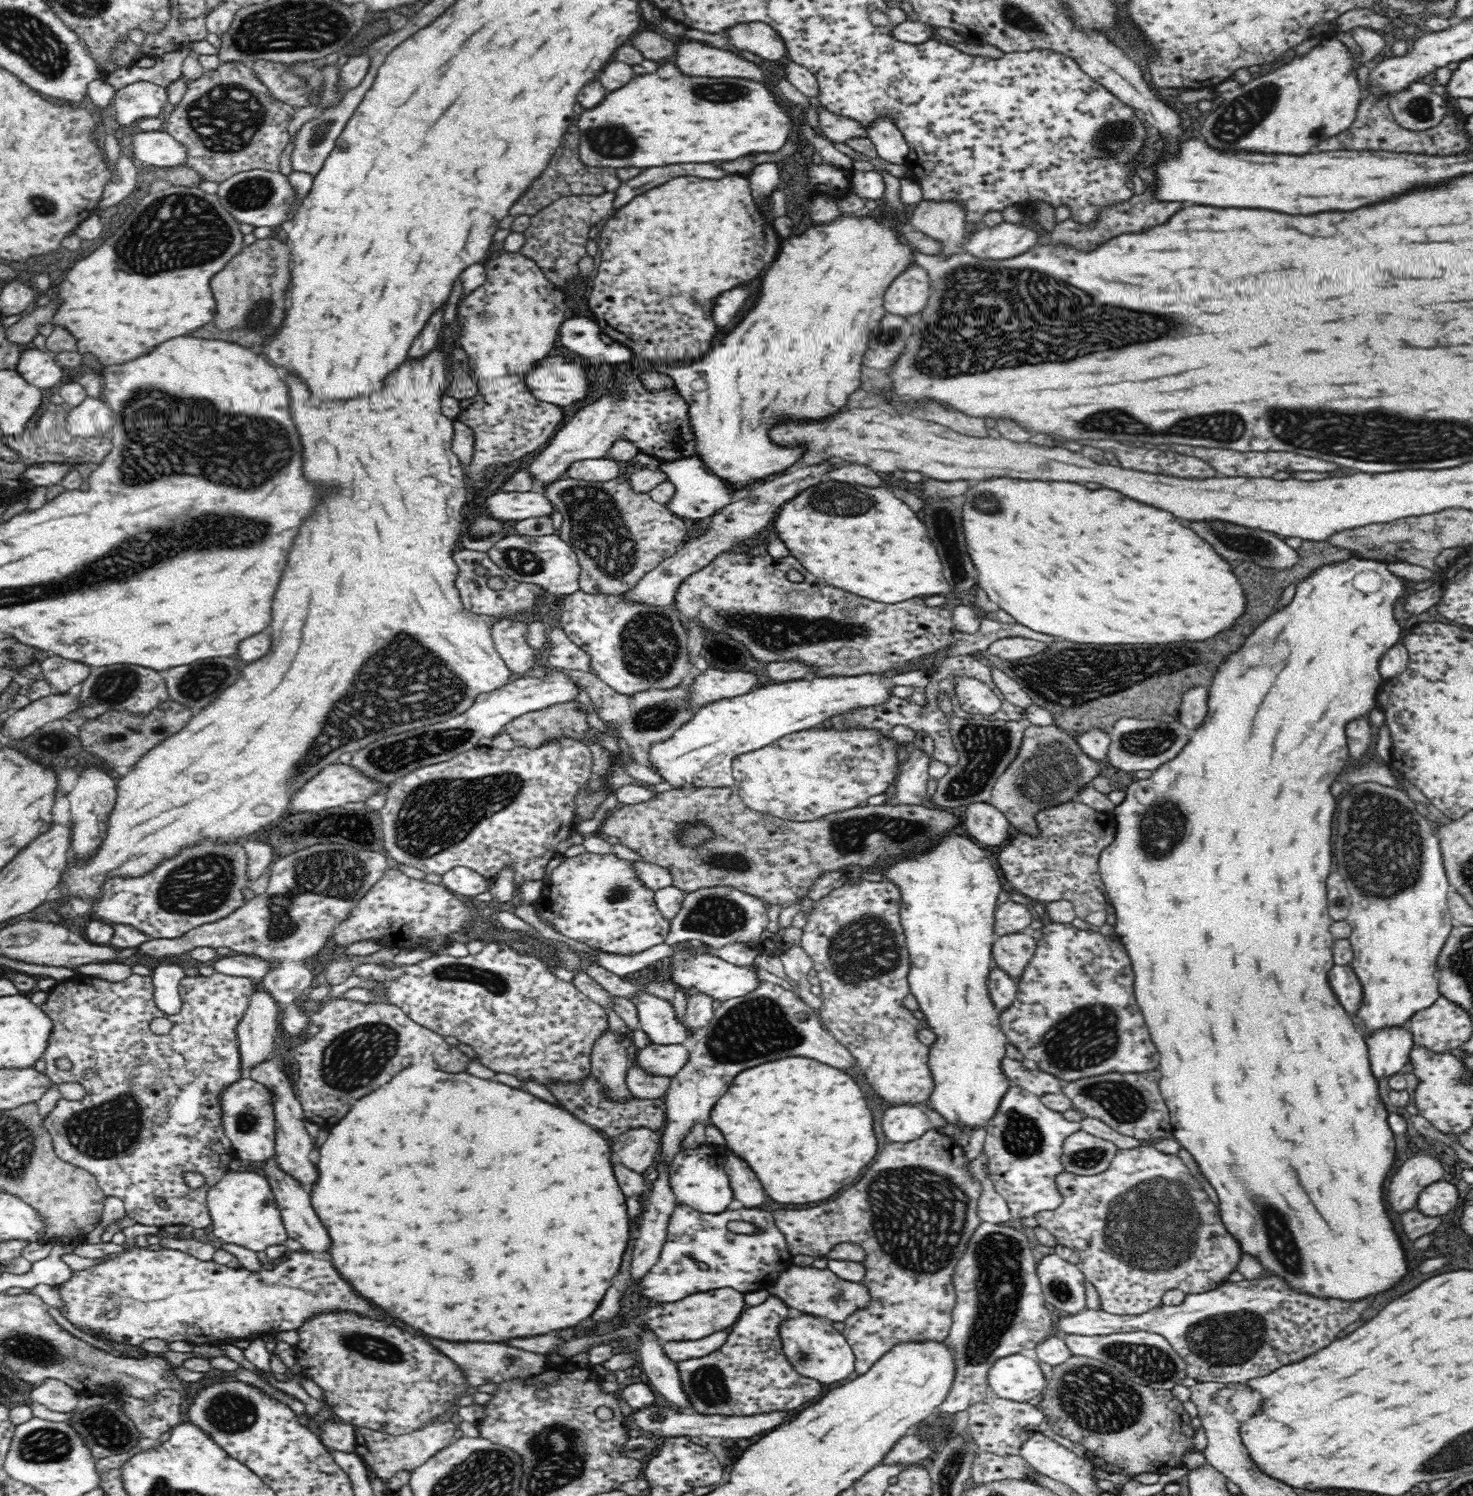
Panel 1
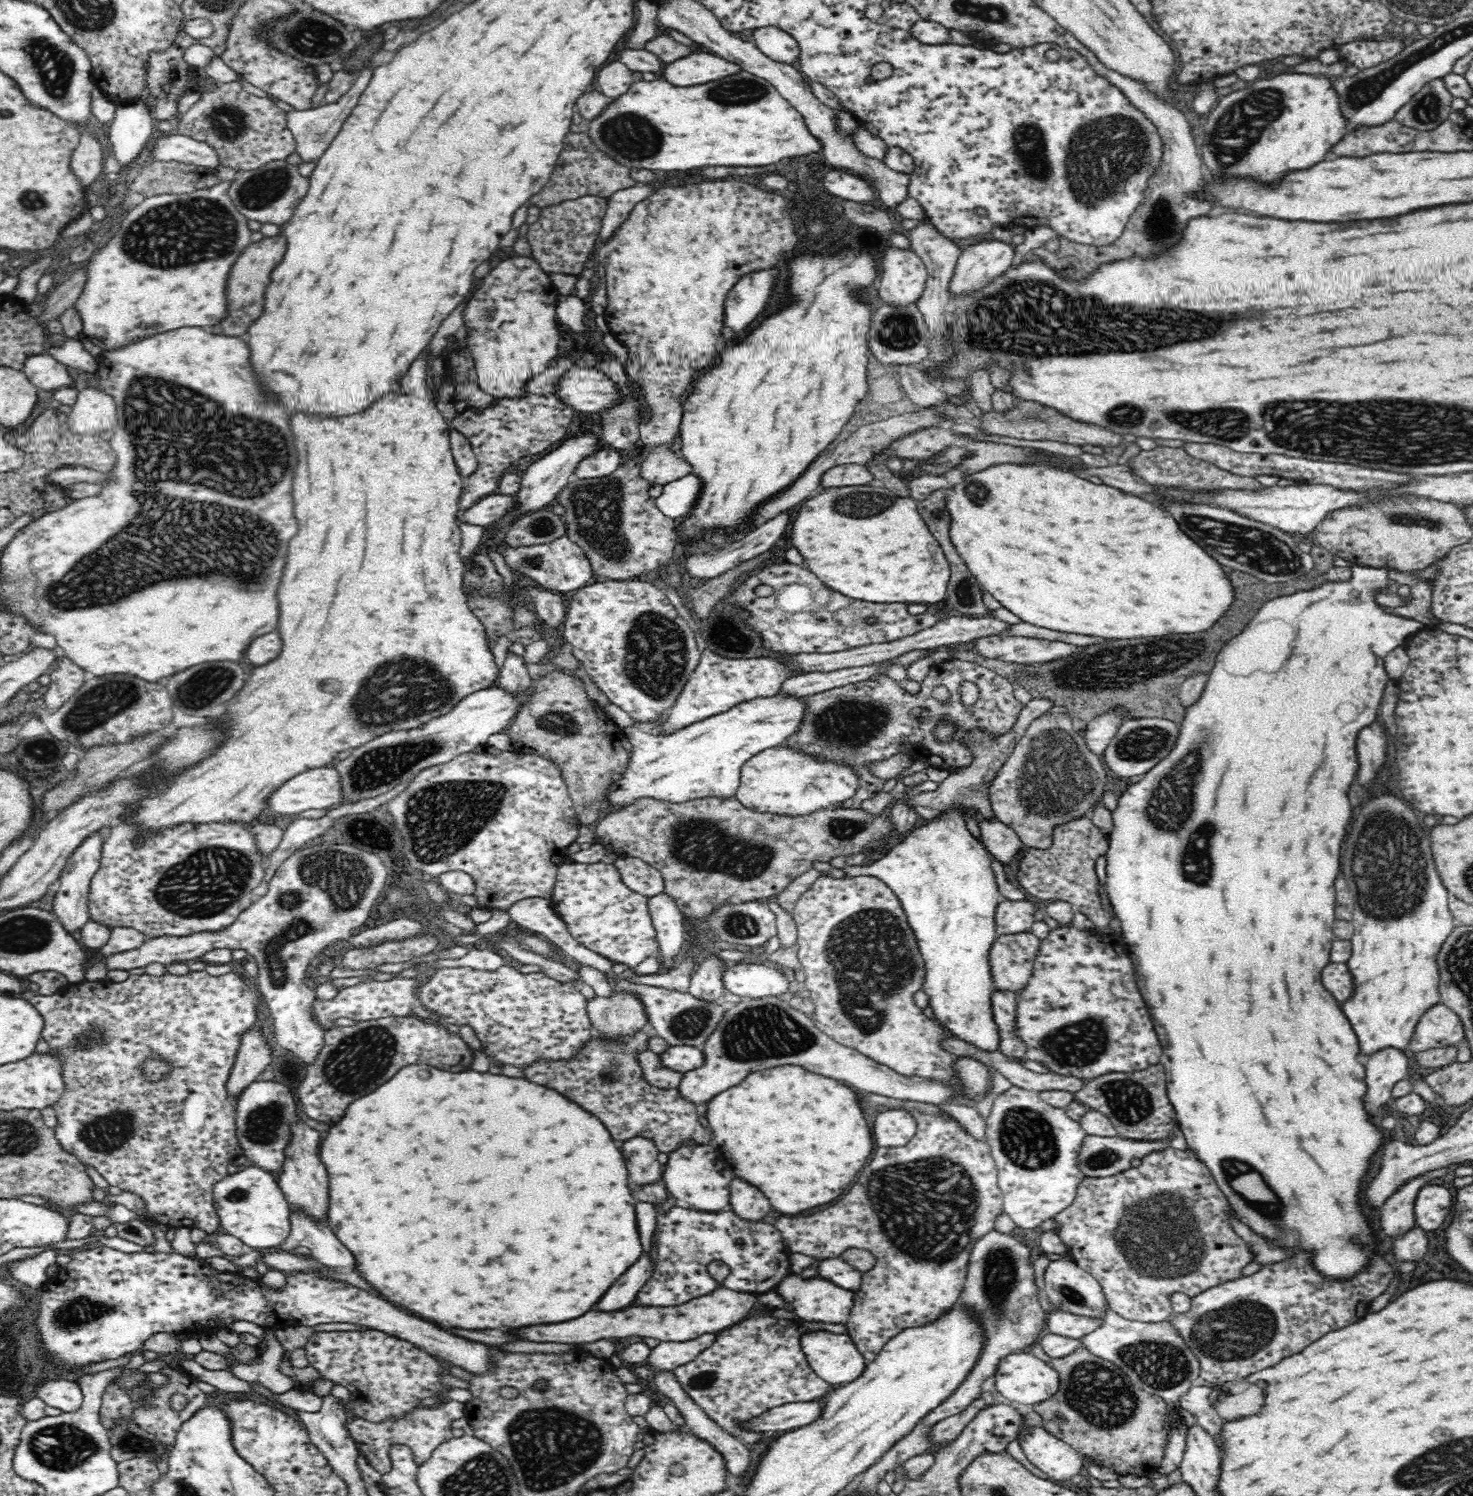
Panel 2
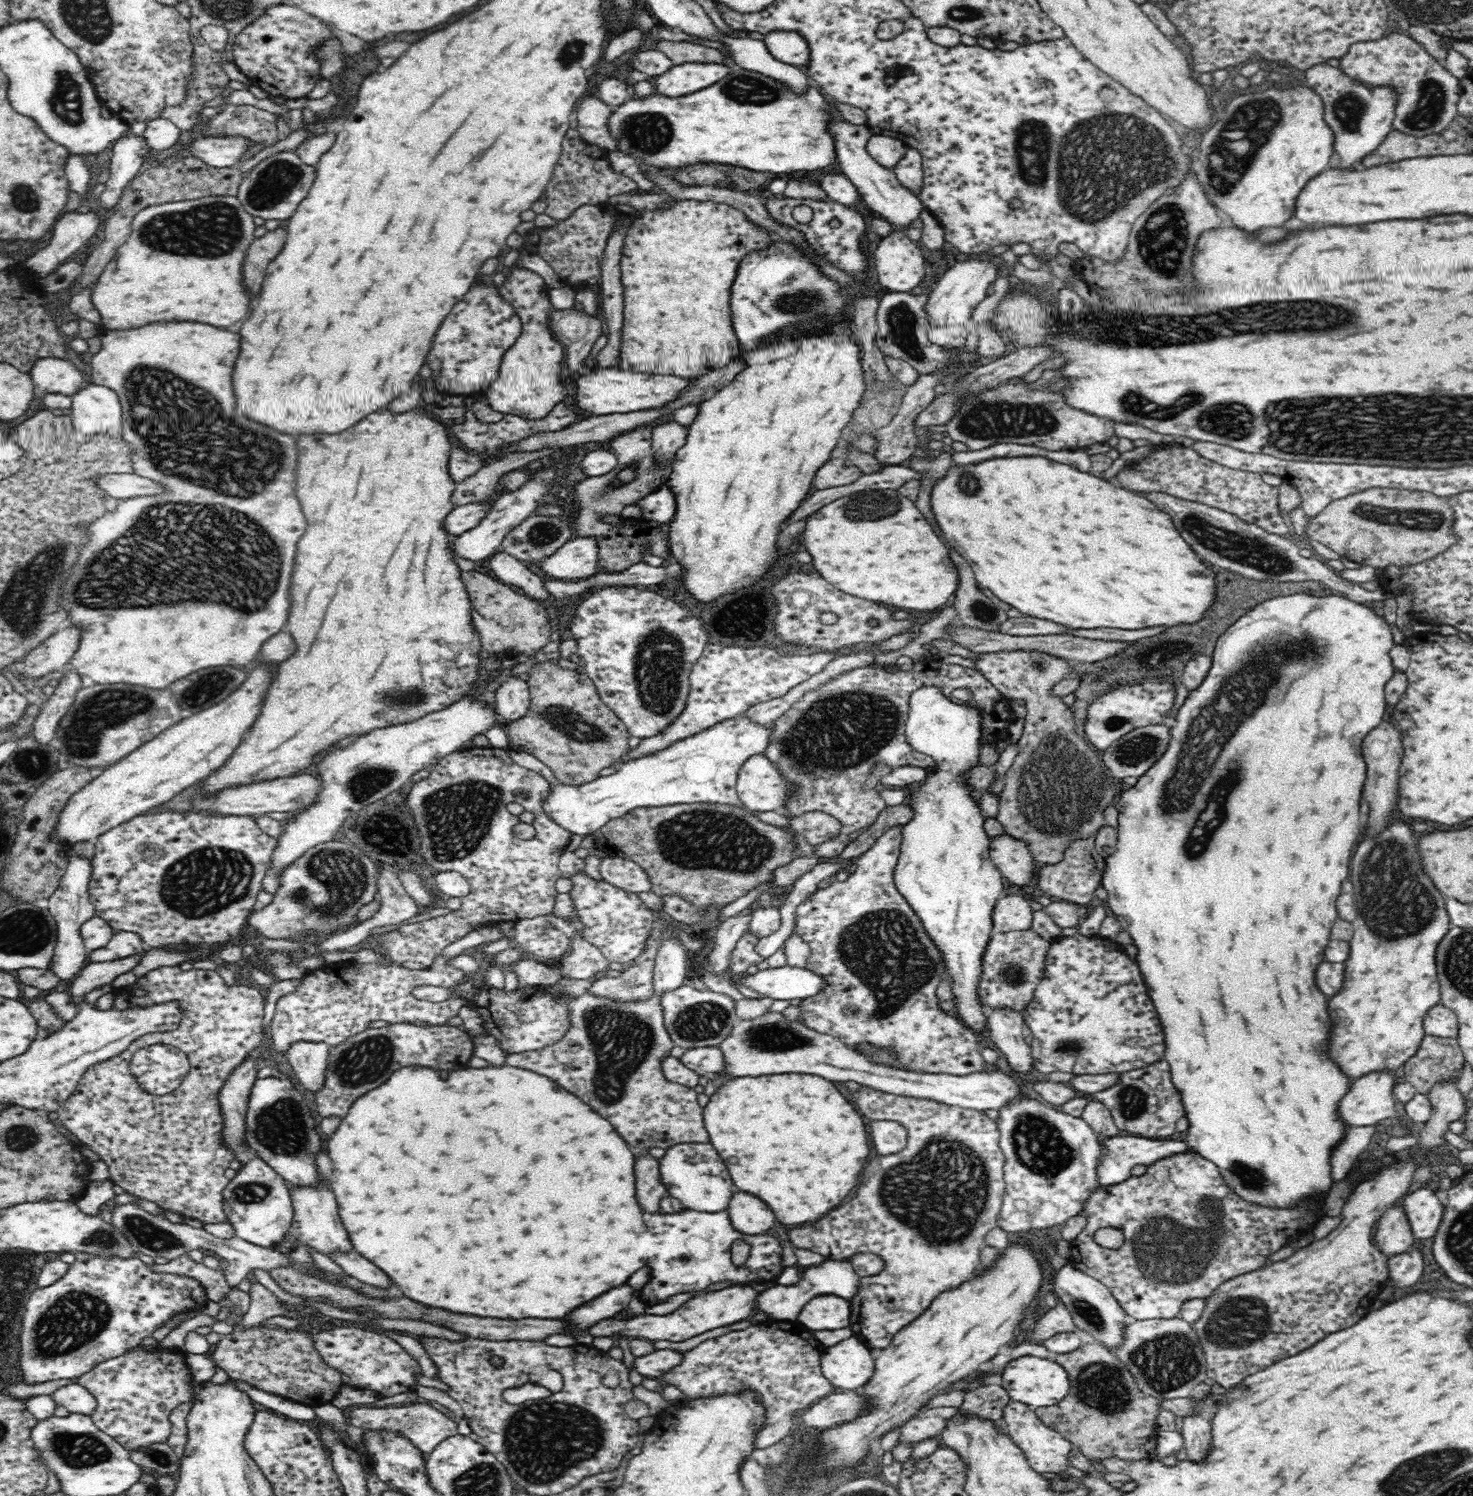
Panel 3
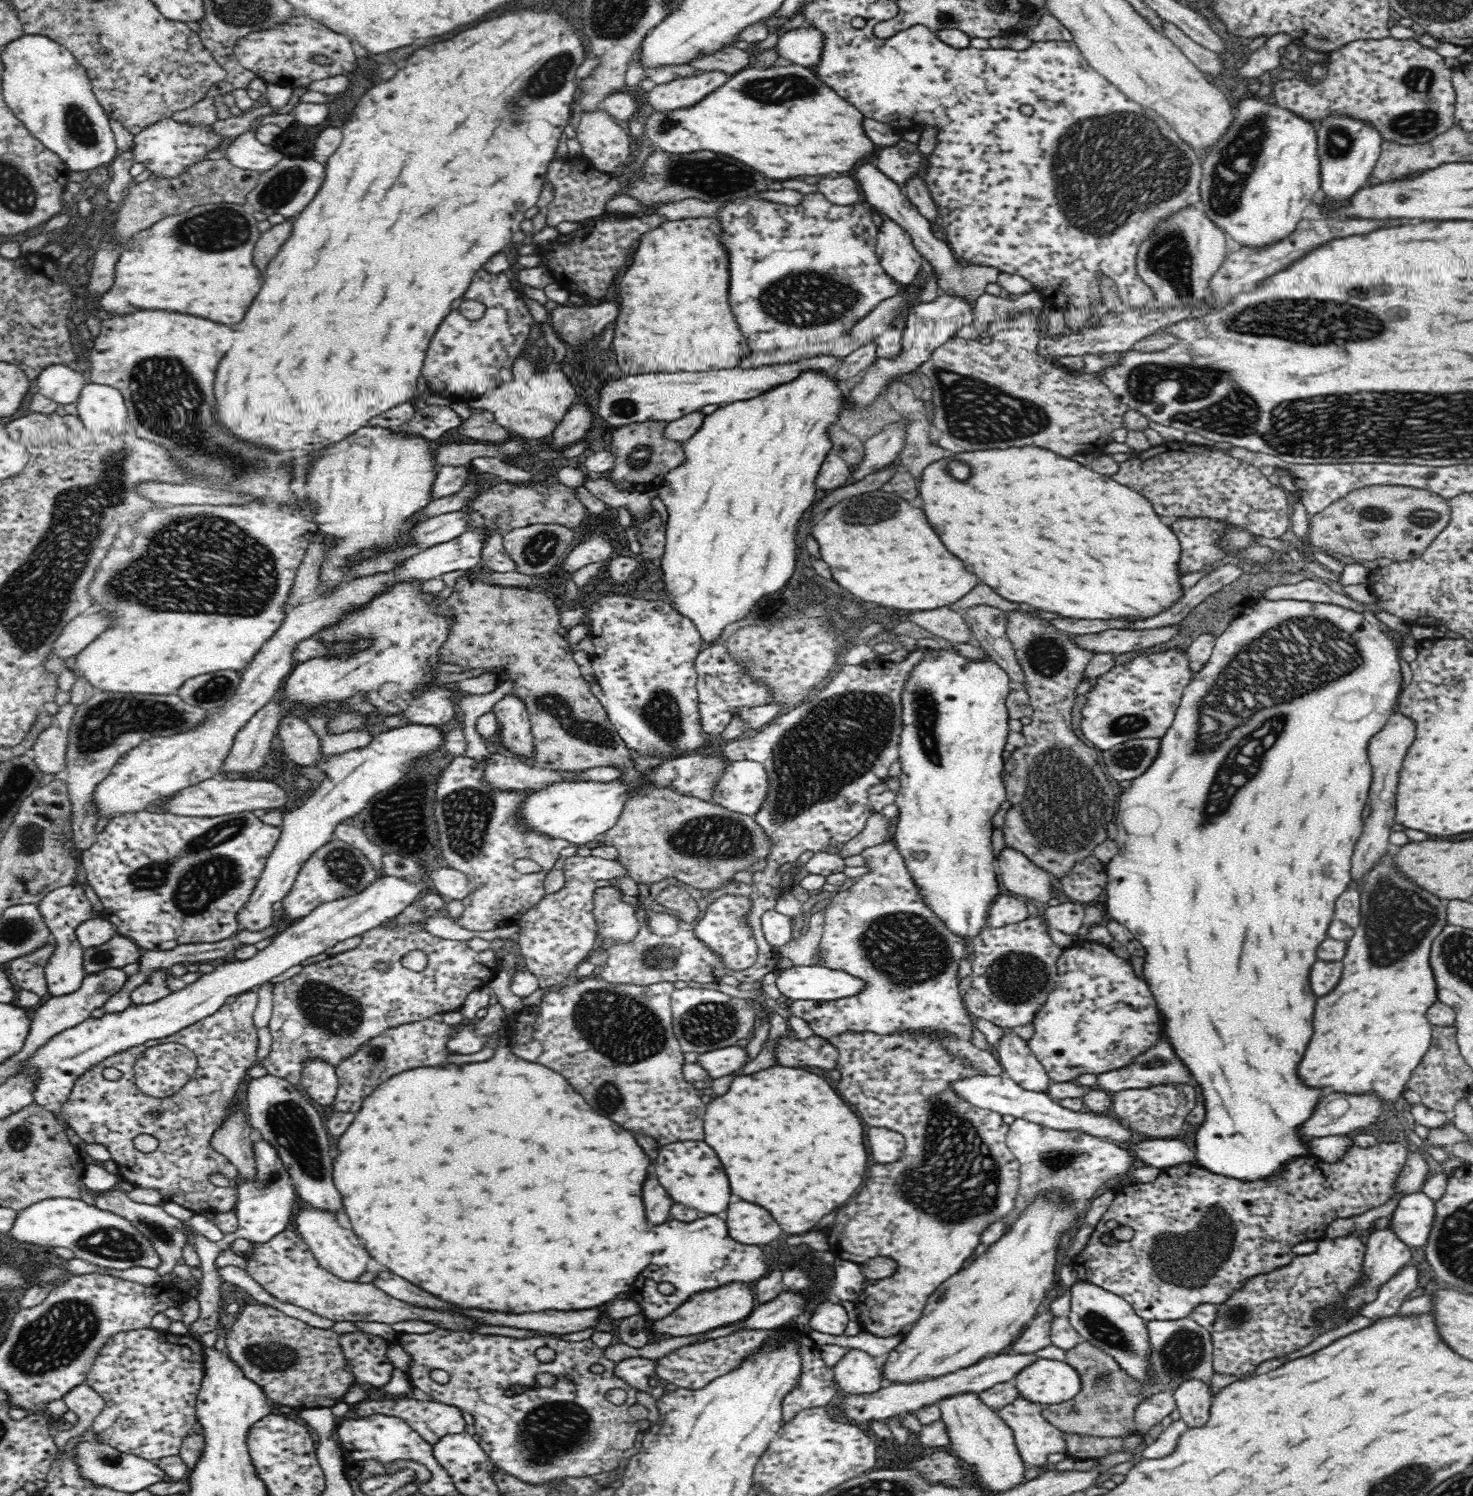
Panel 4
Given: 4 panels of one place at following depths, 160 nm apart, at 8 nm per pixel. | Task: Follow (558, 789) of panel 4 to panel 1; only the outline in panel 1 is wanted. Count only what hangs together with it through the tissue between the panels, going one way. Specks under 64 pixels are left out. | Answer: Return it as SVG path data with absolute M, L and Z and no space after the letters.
M882 673L859 676L807 677L760 686L732 698L706 702L694 717L668 740L650 747L649 761L674 789L733 787L731 762L734 756L768 746L778 738L812 726L826 724L834 716L882 706L894 695L890 678Z

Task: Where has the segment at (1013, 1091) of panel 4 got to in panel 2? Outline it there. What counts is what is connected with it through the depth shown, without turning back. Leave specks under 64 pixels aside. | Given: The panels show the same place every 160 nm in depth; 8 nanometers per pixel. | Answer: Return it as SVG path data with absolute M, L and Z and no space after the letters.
M778 995L757 999L742 998L733 1007L726 1009L716 1030L708 1036L700 1050L703 1056L702 1066L682 1073L682 1080L676 1088L682 1099L696 1106L708 1104L716 1094L736 1086L750 1072L782 1064L796 1064L810 1072L840 1080L846 1086L900 1100L941 1105L958 1096L954 1086L945 1086L940 1081L922 1077L903 1077L857 1050L836 1042L824 1034L804 1012L794 1010L788 1001L781 1000Z

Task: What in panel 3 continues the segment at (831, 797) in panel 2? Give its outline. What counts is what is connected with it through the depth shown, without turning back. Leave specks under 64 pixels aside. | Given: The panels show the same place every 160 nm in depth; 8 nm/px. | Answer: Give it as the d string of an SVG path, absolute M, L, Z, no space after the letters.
M764 753L747 758L738 773L737 790L745 808L758 812L768 812L768 810L783 812L789 798L797 793L796 785L790 783Z

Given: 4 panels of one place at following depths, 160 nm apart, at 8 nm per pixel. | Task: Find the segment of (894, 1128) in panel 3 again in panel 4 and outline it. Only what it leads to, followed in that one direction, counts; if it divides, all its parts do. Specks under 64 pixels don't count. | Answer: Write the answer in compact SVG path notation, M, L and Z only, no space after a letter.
M878 1127L878 1130L868 1130L866 1136L868 1136L870 1154L880 1164L896 1162L906 1153L906 1144L899 1132Z

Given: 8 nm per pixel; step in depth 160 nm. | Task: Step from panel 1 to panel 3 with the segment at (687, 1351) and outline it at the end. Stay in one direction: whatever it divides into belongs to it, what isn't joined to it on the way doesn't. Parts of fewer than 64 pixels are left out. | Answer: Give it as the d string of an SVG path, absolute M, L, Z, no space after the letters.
M671 1348L654 1349L654 1352L646 1354L646 1356L636 1357L634 1359L634 1368L636 1368L638 1374L644 1377L662 1377L665 1372L672 1370L683 1361L684 1353Z

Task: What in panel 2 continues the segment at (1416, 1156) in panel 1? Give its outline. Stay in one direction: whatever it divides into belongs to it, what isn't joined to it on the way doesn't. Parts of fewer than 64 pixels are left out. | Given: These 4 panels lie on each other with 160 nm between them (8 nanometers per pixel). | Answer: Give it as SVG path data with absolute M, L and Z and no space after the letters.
M1445 1169L1430 1170L1426 1174L1406 1180L1402 1186L1398 1186L1398 1191L1394 1192L1379 1208L1379 1228L1382 1228L1382 1232L1390 1238L1396 1238L1415 1226L1417 1220L1414 1203L1418 1198L1418 1192L1430 1184L1431 1180L1442 1177L1444 1174Z

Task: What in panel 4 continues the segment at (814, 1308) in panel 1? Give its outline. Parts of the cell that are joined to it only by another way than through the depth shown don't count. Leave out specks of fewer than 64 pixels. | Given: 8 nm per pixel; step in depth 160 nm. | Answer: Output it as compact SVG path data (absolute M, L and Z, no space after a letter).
M822 1302L814 1309L814 1314L806 1320L806 1330L824 1332L832 1336L840 1336L846 1330L849 1321L847 1310L836 1302Z

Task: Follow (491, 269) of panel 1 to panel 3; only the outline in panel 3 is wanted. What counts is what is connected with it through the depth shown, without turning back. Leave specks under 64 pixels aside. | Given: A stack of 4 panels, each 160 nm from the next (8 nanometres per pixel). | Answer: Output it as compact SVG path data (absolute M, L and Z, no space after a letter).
M519 263L504 269L505 272L508 272L508 276L505 276L504 282L494 287L501 298L514 307L514 315L518 315L522 323L522 332L518 334L516 342L502 354L498 378L486 388L487 403L503 415L513 412L526 418L542 418L556 402L566 396L566 387L558 377L564 370L564 350L549 325L549 314L553 310L549 289L540 273L528 270Z

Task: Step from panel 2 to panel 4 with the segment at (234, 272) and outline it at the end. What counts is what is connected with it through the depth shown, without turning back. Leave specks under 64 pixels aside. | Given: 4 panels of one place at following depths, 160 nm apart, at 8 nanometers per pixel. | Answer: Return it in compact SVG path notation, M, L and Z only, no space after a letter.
M284 221L261 234L260 240L256 242L256 248L254 248L254 264L260 270L266 270L266 264L278 254L280 246L288 240L292 230L293 223Z

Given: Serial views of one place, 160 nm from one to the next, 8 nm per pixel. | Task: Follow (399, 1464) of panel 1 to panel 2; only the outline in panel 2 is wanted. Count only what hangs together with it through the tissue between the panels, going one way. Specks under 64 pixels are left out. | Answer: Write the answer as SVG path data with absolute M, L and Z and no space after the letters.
M446 1399L436 1407L420 1407L412 1413L404 1415L401 1419L390 1419L381 1423L366 1421L361 1418L349 1418L347 1423L351 1437L355 1440L358 1454L362 1455L376 1471L388 1474L393 1467L389 1457L390 1447L404 1445L410 1447L412 1459L417 1465L425 1463L434 1450L443 1442L448 1442L452 1437L452 1421L465 1416L465 1404Z

